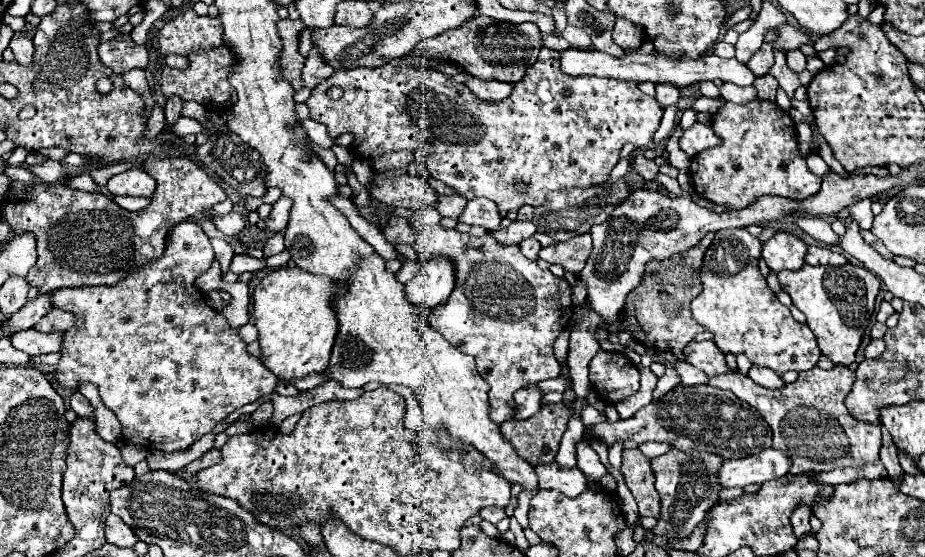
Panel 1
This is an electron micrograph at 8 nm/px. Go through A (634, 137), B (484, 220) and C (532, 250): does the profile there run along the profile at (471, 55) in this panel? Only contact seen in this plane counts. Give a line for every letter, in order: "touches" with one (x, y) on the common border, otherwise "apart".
A: touches (524, 76)
B: apart
C: apart

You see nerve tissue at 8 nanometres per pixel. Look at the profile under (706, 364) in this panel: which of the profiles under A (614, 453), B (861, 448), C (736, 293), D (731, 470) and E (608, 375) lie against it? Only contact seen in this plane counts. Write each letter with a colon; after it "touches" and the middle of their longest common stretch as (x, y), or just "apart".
A: apart
B: touches (721, 374)
C: touches (718, 346)
D: apart
E: apart

